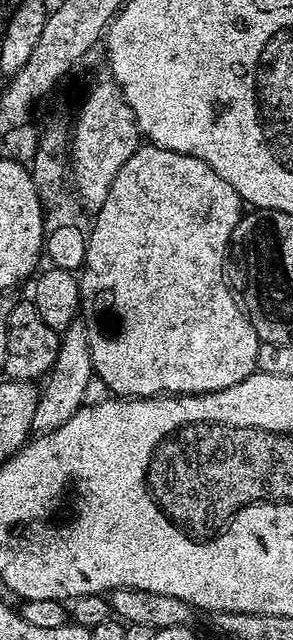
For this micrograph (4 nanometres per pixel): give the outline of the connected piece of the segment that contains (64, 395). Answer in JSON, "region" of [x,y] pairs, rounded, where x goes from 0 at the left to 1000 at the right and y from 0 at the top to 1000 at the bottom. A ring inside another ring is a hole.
{"region":[[[273,498],[246,502],[239,511],[215,516],[198,542],[198,561],[184,567],[177,581],[160,584],[147,597],[130,636],[116,636],[109,667],[126,678],[184,675],[198,667],[212,667],[212,661],[225,661],[225,655],[256,648],[276,633],[290,631],[297,620],[287,619],[300,614],[300,600],[321,595],[300,522],[290,503]]]}

